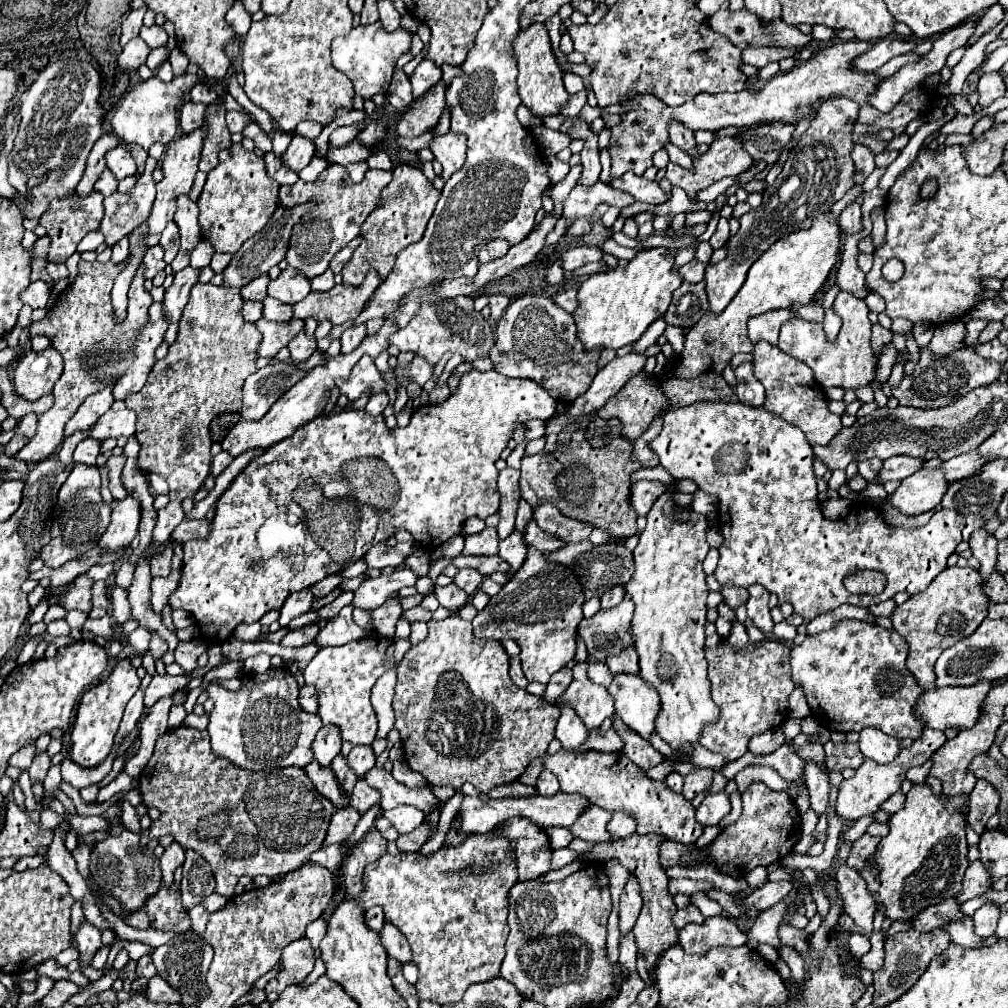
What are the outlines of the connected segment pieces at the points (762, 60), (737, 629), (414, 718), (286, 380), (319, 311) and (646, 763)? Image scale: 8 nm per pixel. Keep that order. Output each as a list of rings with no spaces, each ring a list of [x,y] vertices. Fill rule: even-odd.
[[[746,47],[742,51],[742,59],[748,65],[754,65],[758,69],[762,69],[764,65],[772,63],[772,61],[782,61],[786,57],[794,57],[796,55],[795,48],[776,49],[776,47]]]
[[[739,622],[734,623],[728,641],[735,649],[746,647],[749,641],[749,636],[745,626]]]
[[[452,615],[452,617],[444,619],[444,621],[430,621],[430,623],[427,623],[427,626],[429,633],[426,641],[420,643],[420,645],[416,645],[416,647],[410,647],[410,649],[406,651],[404,659],[400,661],[398,669],[396,669],[396,673],[398,673],[398,683],[396,683],[394,701],[392,701],[392,707],[394,707],[394,713],[396,713],[396,723],[394,723],[394,727],[400,731],[408,765],[410,765],[414,771],[422,773],[424,779],[426,779],[430,785],[436,785],[436,787],[440,787],[440,785],[450,785],[450,787],[456,787],[456,789],[458,789],[458,787],[462,787],[464,783],[472,783],[472,785],[478,787],[482,793],[488,793],[490,789],[494,789],[494,787],[498,787],[498,785],[502,785],[502,783],[512,783],[512,781],[516,781],[516,779],[522,775],[522,769],[526,769],[526,765],[528,765],[534,757],[546,755],[546,749],[548,749],[550,741],[555,738],[556,721],[558,721],[558,717],[560,717],[560,709],[558,709],[556,705],[548,705],[548,703],[544,701],[544,697],[534,697],[534,695],[526,693],[526,689],[516,687],[514,681],[510,681],[510,675],[508,675],[508,655],[506,655],[506,651],[502,649],[502,645],[500,645],[498,641],[478,641],[478,639],[472,635],[472,623],[470,623],[470,621],[464,621],[464,619],[460,619],[458,615]],[[436,657],[442,657],[444,661],[442,661],[442,665],[434,667],[434,671],[432,671],[432,661],[436,661]],[[454,685],[458,685],[458,689],[460,689],[458,693],[460,693],[460,695],[464,695],[464,697],[470,695],[468,699],[462,699],[462,701],[466,701],[466,705],[464,705],[464,703],[462,703],[462,705],[432,705],[432,695],[434,695],[434,699],[440,699],[440,693],[448,693],[450,687],[454,687]],[[438,717],[448,717],[448,719],[454,719],[454,721],[452,721],[452,723],[436,723]]]
[[[276,361],[276,365],[266,365],[258,373],[250,375],[244,383],[244,403],[242,403],[242,419],[258,419],[268,413],[268,409],[308,371],[300,371],[296,363]]]
[[[370,269],[366,273],[364,283],[358,287],[334,285],[330,291],[324,293],[312,291],[306,299],[294,305],[294,319],[308,319],[308,317],[314,317],[316,321],[328,319],[332,325],[350,321],[358,317],[358,313],[364,309],[366,301],[372,297],[374,289],[380,283],[384,283],[384,277],[380,277],[376,269]]]
[[[616,715],[616,719],[614,719],[614,727],[620,729],[622,739],[624,739],[624,749],[622,749],[622,753],[624,753],[634,765],[638,765],[642,771],[648,771],[648,769],[652,769],[652,767],[656,767],[658,763],[664,761],[664,757],[662,757],[646,739],[642,739],[638,733],[632,733],[632,729],[628,729],[626,725],[622,725],[622,721],[620,721],[618,715]]]

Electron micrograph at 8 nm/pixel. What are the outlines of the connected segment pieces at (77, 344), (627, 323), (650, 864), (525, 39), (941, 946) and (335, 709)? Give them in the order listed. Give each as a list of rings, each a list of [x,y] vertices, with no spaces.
[[[80,261],[78,263],[78,275],[68,287],[68,293],[64,291],[56,305],[48,311],[48,315],[40,323],[32,323],[30,335],[46,335],[54,349],[64,359],[64,373],[60,381],[54,385],[54,405],[40,415],[36,435],[28,441],[28,445],[14,455],[14,459],[26,461],[26,463],[38,463],[46,455],[52,455],[64,435],[66,421],[78,411],[84,397],[90,393],[96,393],[102,389],[102,385],[114,385],[116,379],[130,367],[130,357],[134,357],[134,337],[138,335],[138,329],[146,323],[148,307],[152,305],[152,297],[144,287],[144,265],[140,265],[138,275],[130,287],[130,297],[134,303],[134,315],[128,315],[122,325],[114,325],[114,319],[110,317],[110,289],[116,275],[122,271],[122,265],[98,263],[98,261]]]
[[[664,247],[640,251],[626,267],[614,267],[614,269],[606,269],[606,271],[590,275],[578,291],[580,309],[574,313],[580,341],[584,343],[586,349],[590,349],[590,347],[616,347],[616,349],[620,349],[632,341],[638,341],[638,337],[642,337],[642,333],[650,327],[650,323],[654,323],[656,317],[662,317],[666,313],[672,293],[682,283],[684,281],[682,281],[680,273],[674,269],[674,257],[668,255],[668,249],[664,249]]]
[[[630,835],[626,839],[616,839],[612,843],[596,843],[594,851],[588,853],[588,859],[598,859],[598,861],[606,861],[608,857],[614,857],[622,863],[622,867],[626,867],[640,883],[642,889],[642,899],[644,899],[644,907],[642,913],[636,921],[634,927],[634,941],[638,947],[638,955],[644,955],[644,959],[648,961],[648,971],[650,975],[656,969],[656,963],[660,959],[660,955],[670,949],[674,943],[678,943],[678,931],[672,923],[672,917],[676,913],[676,905],[672,901],[672,895],[668,893],[668,877],[658,861],[658,847],[662,843],[662,835]]]
[[[534,23],[528,29],[520,31],[512,43],[512,49],[514,49],[516,63],[518,63],[518,91],[520,91],[522,103],[530,111],[534,111],[538,117],[558,115],[560,107],[566,105],[570,95],[564,89],[562,69],[560,69],[556,55],[552,51],[550,37],[548,37],[544,23]]]
[[[938,929],[938,933],[920,933],[920,931],[908,931],[908,933],[896,933],[886,939],[884,951],[884,965],[874,973],[874,1007],[886,1007],[898,997],[902,997],[926,971],[930,961],[946,951],[950,945],[950,935],[944,929]]]
[[[362,637],[342,647],[326,647],[304,669],[304,679],[318,691],[318,717],[322,725],[340,729],[344,741],[352,745],[372,745],[376,737],[376,711],[370,703],[370,693],[380,675],[394,667],[394,641],[384,637]]]

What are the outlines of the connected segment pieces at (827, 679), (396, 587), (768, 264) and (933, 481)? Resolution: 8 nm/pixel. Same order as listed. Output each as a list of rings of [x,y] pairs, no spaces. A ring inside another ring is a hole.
[[[842,619],[828,631],[806,635],[804,643],[792,649],[790,665],[794,683],[802,685],[810,711],[822,727],[838,733],[878,727],[896,739],[918,739],[926,725],[914,715],[914,705],[924,689],[908,673],[906,657],[906,643],[894,629]]]
[[[396,569],[392,575],[380,575],[378,579],[366,579],[354,591],[354,603],[368,603],[368,611],[384,605],[392,593],[398,593],[402,587],[412,587],[416,575],[410,569]]]
[[[824,213],[822,217],[814,219],[814,225],[806,231],[794,231],[782,239],[778,239],[766,255],[762,255],[750,269],[746,283],[742,285],[742,289],[736,293],[734,301],[730,301],[730,305],[724,309],[722,315],[714,317],[712,313],[704,313],[702,319],[698,321],[698,325],[694,325],[684,341],[684,351],[682,355],[674,361],[676,369],[672,371],[670,377],[666,377],[662,381],[662,389],[666,393],[666,397],[676,403],[672,409],[676,407],[686,407],[698,401],[720,401],[722,395],[732,395],[732,389],[728,387],[728,383],[722,377],[724,367],[728,365],[730,357],[734,357],[736,353],[752,353],[752,343],[748,339],[746,333],[746,323],[750,317],[766,313],[766,311],[774,311],[780,307],[790,307],[792,303],[810,303],[810,299],[814,297],[814,293],[824,285],[830,269],[834,267],[834,263],[838,261],[840,255],[840,225],[838,219],[832,217],[830,213]]]
[[[920,469],[918,473],[906,477],[894,495],[888,497],[896,509],[906,515],[918,515],[940,505],[946,495],[948,481],[940,469]]]

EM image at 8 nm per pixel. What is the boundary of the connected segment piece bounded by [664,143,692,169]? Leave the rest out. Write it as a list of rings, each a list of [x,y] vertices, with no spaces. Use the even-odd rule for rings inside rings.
[[[668,143],[664,149],[668,151],[668,155],[670,155],[670,161],[672,161],[672,163],[678,163],[680,167],[692,169],[692,159],[690,159],[682,149],[678,149],[678,147],[676,147],[676,145],[672,145],[672,143]]]

